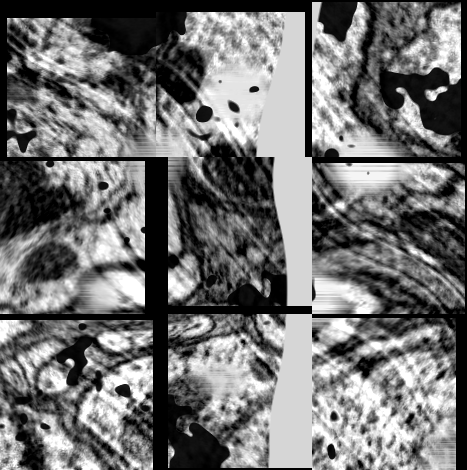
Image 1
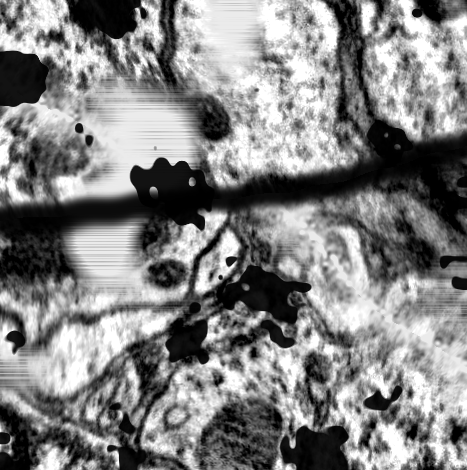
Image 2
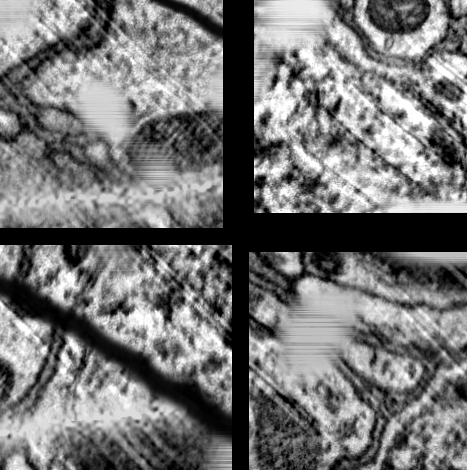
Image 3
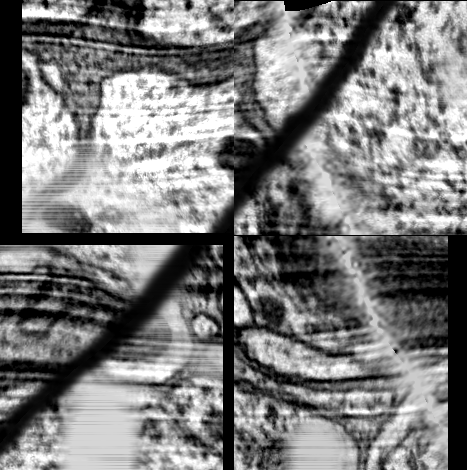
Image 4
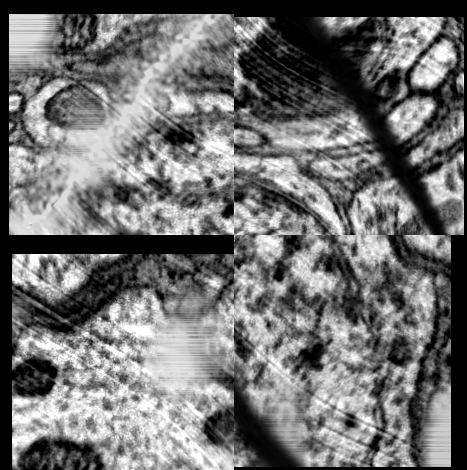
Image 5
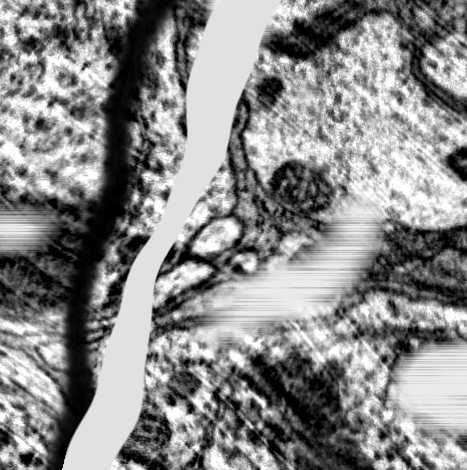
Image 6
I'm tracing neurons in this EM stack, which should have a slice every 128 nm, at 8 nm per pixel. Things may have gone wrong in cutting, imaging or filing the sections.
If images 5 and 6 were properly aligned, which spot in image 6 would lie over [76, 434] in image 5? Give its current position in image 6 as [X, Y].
[305, 156]

